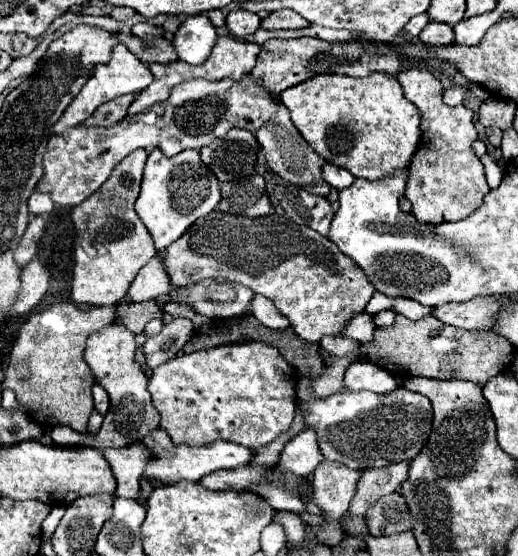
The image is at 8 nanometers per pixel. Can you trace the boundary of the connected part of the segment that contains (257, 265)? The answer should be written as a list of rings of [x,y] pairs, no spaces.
[[[212,211],[162,251],[162,263],[176,289],[214,277],[250,287],[272,299],[280,313],[290,319],[292,329],[310,343],[324,335],[340,335],[344,321],[362,313],[376,291],[366,273],[328,237],[278,213],[250,219]]]

